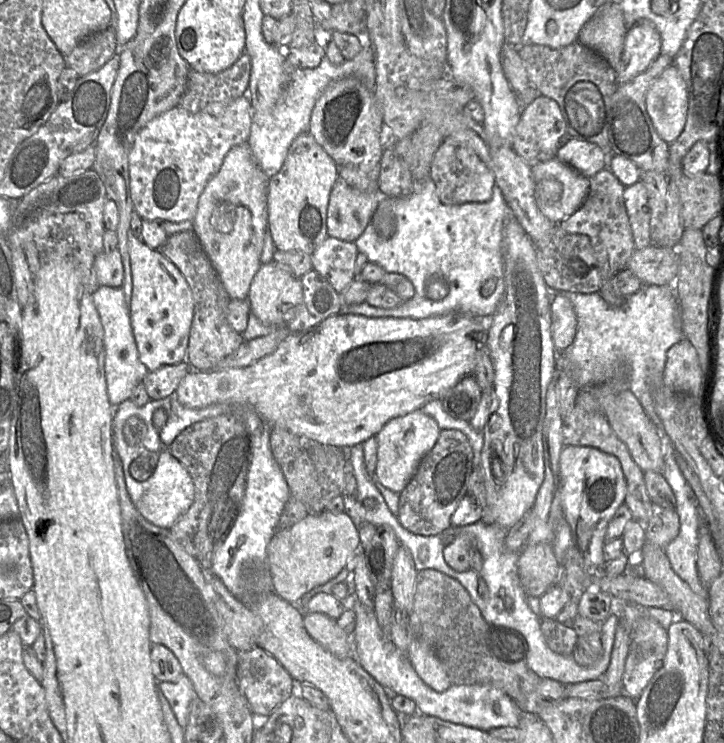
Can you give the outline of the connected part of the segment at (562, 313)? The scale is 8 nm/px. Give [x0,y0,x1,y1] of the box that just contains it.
[550,292,577,353]

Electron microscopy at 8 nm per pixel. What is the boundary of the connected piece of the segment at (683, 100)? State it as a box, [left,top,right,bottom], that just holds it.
[646,65,688,144]

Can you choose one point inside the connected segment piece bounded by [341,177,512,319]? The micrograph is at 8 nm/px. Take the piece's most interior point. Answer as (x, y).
(462, 244)

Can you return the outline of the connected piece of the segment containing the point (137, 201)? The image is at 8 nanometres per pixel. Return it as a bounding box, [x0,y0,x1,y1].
[129,95,252,222]

